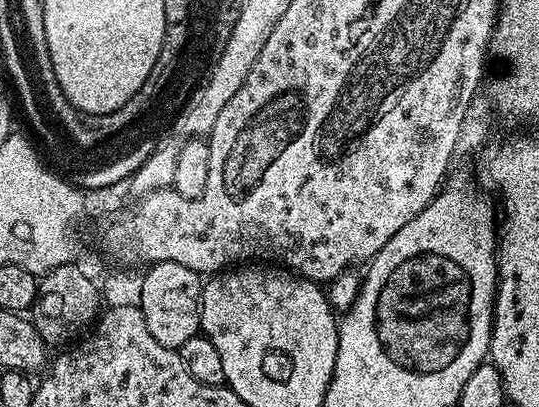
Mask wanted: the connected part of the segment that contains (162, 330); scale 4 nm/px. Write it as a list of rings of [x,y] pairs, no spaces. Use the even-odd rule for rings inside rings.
[[[174,261],[152,263],[143,274],[138,309],[143,312],[147,330],[168,350],[179,350],[187,340],[196,337],[201,329],[202,275]]]

